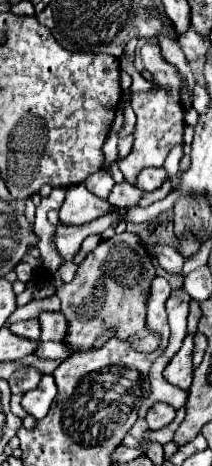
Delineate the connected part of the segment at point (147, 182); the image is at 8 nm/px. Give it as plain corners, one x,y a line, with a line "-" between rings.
145,168
145,170
141,170
141,176
137,176
135,186
145,192
153,192
155,188
159,188
163,184
165,178
167,178
165,168

